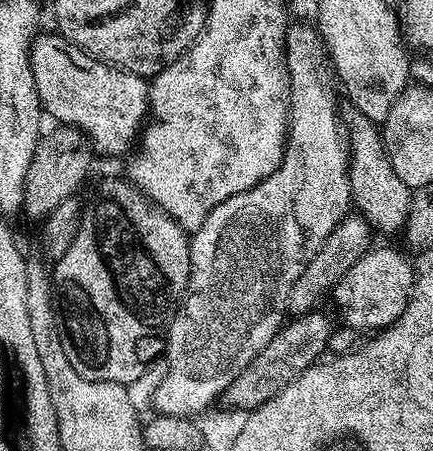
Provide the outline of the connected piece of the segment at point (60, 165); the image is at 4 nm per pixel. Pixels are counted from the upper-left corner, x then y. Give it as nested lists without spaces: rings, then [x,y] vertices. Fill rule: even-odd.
[[[58,124],[38,140],[35,155],[27,169],[27,179],[24,180],[24,214],[38,217],[48,216],[48,213],[63,201],[72,196],[82,183],[94,150],[84,132],[73,128],[72,125]]]

